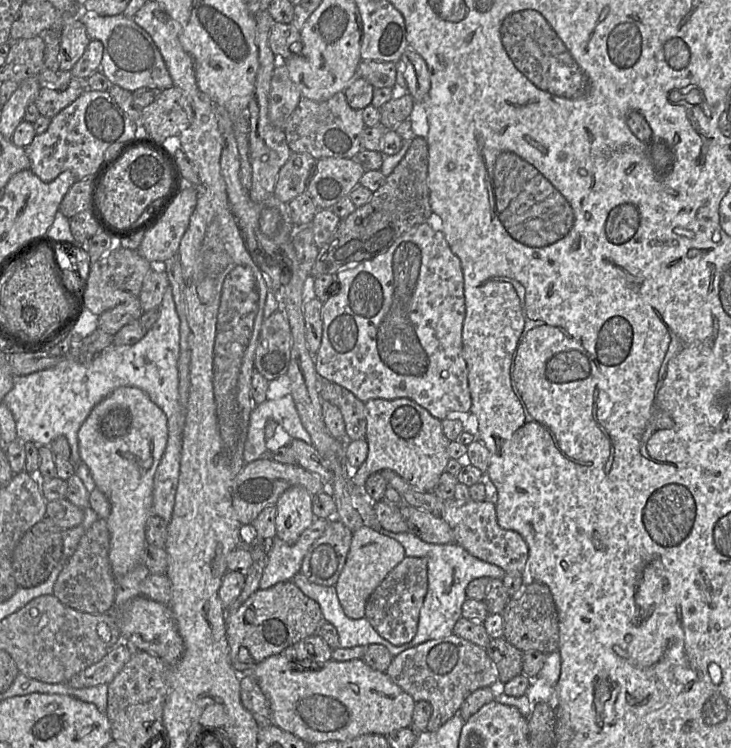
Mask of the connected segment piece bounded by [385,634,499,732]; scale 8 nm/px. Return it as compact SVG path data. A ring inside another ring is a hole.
M455 634L425 641L393 657L385 672L390 679L408 693L415 702L428 701L432 705L432 715L426 731L437 731L448 720L454 717L464 700L475 690L484 687L498 686L498 672L486 650Z

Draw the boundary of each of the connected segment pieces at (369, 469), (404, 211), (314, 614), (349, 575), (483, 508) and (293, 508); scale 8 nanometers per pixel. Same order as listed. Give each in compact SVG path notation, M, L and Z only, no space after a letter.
M409 398L371 399L365 402L365 408L367 419L365 440L368 444L368 455L357 470L351 471L351 483L363 488L366 480L372 474L392 470L417 490L432 492L450 460L448 453L450 441L443 433L441 420L432 416L425 408Z
M416 136L403 159L371 199L340 220L332 236L319 249L310 276L335 275L341 269L355 268L363 261L384 254L404 233L428 221L433 214L427 183L428 156L426 138Z
M283 581L267 589L258 589L236 611L228 611L228 614L226 617L226 626L227 626L227 639L228 639L229 649L230 649L231 665L240 675L250 673L259 663L264 661L266 658L281 653L283 650L285 650L289 646L299 642L300 640L306 637L317 634L323 622L327 622L327 621L323 617L319 604L313 599L306 596L294 584L294 582Z
M363 525L353 532L344 567L335 584L338 600L347 617L351 619L365 617L369 596L405 556L404 547L397 540L381 534L378 527Z
M452 499L452 500L449 500L448 502L443 502L441 504L441 509L440 509L439 515L451 527L451 529L454 533L454 539L455 539L454 543L463 547L472 556L474 556L474 557L476 557L476 558L478 558L482 561L494 564L494 565L500 567L500 568L502 568L505 572L521 572L521 573L523 573L523 580L524 580L524 575L526 575L526 563L527 563L527 560L528 560L527 543L525 542L523 537L518 532L516 532L514 530L504 529L504 528L499 526L499 524L497 523L496 505L493 502L487 501L487 500L484 500L484 501L469 500L467 502L458 502L454 499Z
M293 486L280 496L275 505L276 536L287 544L293 544L315 519L312 495L302 486Z

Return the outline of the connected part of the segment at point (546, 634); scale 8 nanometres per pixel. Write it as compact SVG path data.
M532 581L522 585L510 597L503 612L503 638L522 652L536 650L545 655L558 649L558 613L553 596L547 585Z

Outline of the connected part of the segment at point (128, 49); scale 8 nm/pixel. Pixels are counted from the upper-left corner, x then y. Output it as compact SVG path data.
M81 12L79 19L86 27L91 40L103 44L103 56L99 71L113 84L134 92L140 88L161 91L172 87L172 78L163 57L151 36L133 18L123 14L99 16L95 13Z

